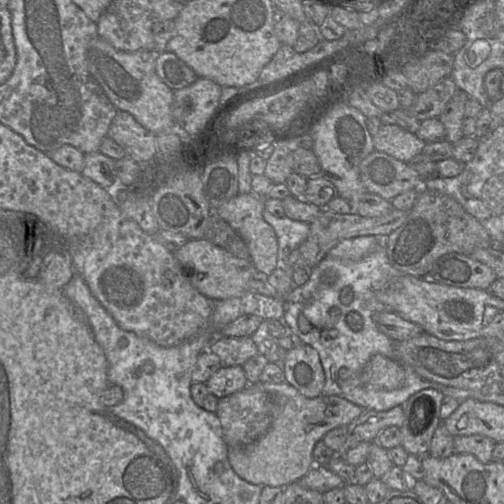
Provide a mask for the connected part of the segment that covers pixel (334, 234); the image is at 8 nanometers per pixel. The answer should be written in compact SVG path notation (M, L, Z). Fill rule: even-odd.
M321 208L319 215L309 224L310 231L306 240L299 246L299 251L312 269L316 267L340 241L359 236L387 237L394 230L399 228L406 220L409 211L393 209L386 215L379 217L364 217L354 213L339 214Z

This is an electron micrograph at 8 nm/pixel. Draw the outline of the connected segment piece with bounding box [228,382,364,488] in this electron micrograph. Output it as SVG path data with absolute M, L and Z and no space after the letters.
M258 382L252 384L264 390L273 401L270 427L256 442L245 447L228 448L228 461L243 480L259 485L286 487L305 476L314 466L313 448L330 430L348 426L364 411L360 406L338 396L307 398L290 384Z

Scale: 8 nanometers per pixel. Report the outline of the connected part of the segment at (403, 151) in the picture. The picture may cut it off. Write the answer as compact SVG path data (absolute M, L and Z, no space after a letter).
M382 124L372 136L374 150L384 152L400 161L408 162L420 154L426 142L415 133L395 124Z

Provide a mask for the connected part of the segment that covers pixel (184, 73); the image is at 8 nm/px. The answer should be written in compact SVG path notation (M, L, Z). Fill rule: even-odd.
M173 52L156 53L156 73L172 90L179 90L192 85L197 74Z

